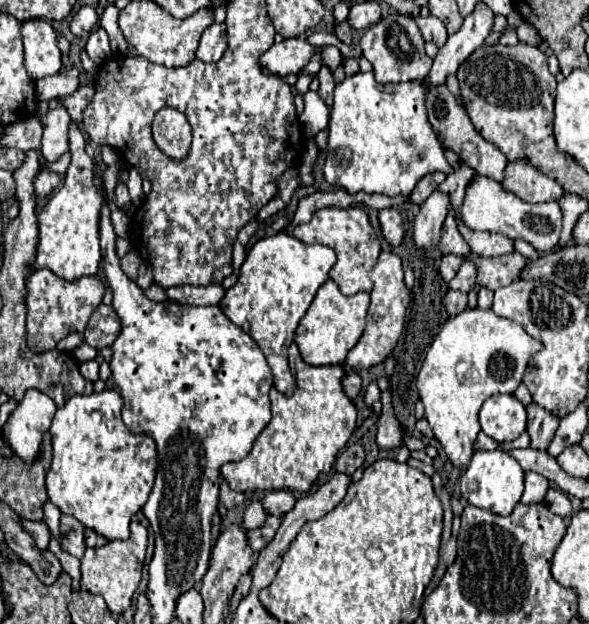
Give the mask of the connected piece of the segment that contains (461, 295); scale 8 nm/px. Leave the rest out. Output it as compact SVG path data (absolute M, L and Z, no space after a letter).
M448 291L444 297L444 305L450 317L468 309L468 295L464 291Z

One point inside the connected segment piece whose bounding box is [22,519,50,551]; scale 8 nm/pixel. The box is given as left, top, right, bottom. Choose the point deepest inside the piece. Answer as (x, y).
(38, 530)

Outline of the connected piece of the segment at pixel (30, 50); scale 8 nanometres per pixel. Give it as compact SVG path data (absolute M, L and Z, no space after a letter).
M32 19L22 23L24 65L28 75L36 81L62 71L62 53L58 49L58 35L48 21Z

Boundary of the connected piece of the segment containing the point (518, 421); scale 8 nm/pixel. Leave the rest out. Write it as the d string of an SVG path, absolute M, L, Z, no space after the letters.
M492 395L480 409L482 431L498 443L520 437L526 423L526 407L514 395Z

